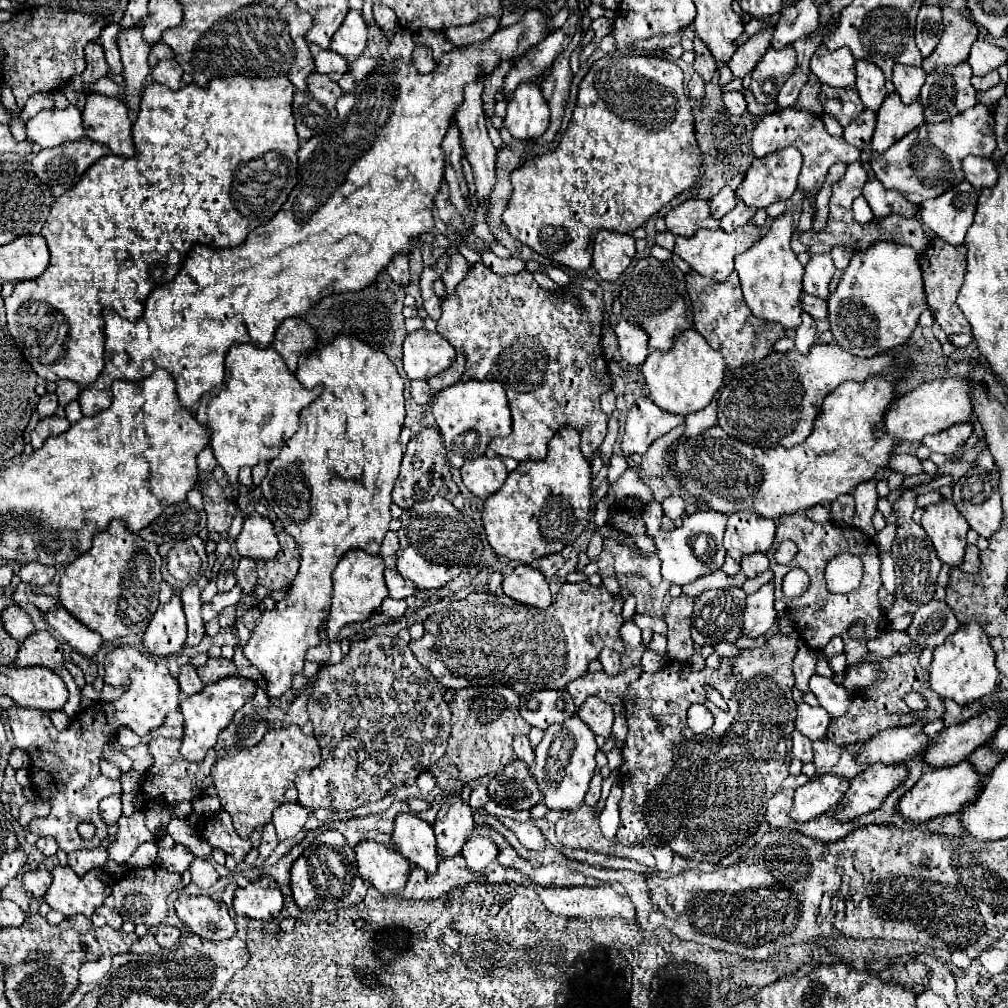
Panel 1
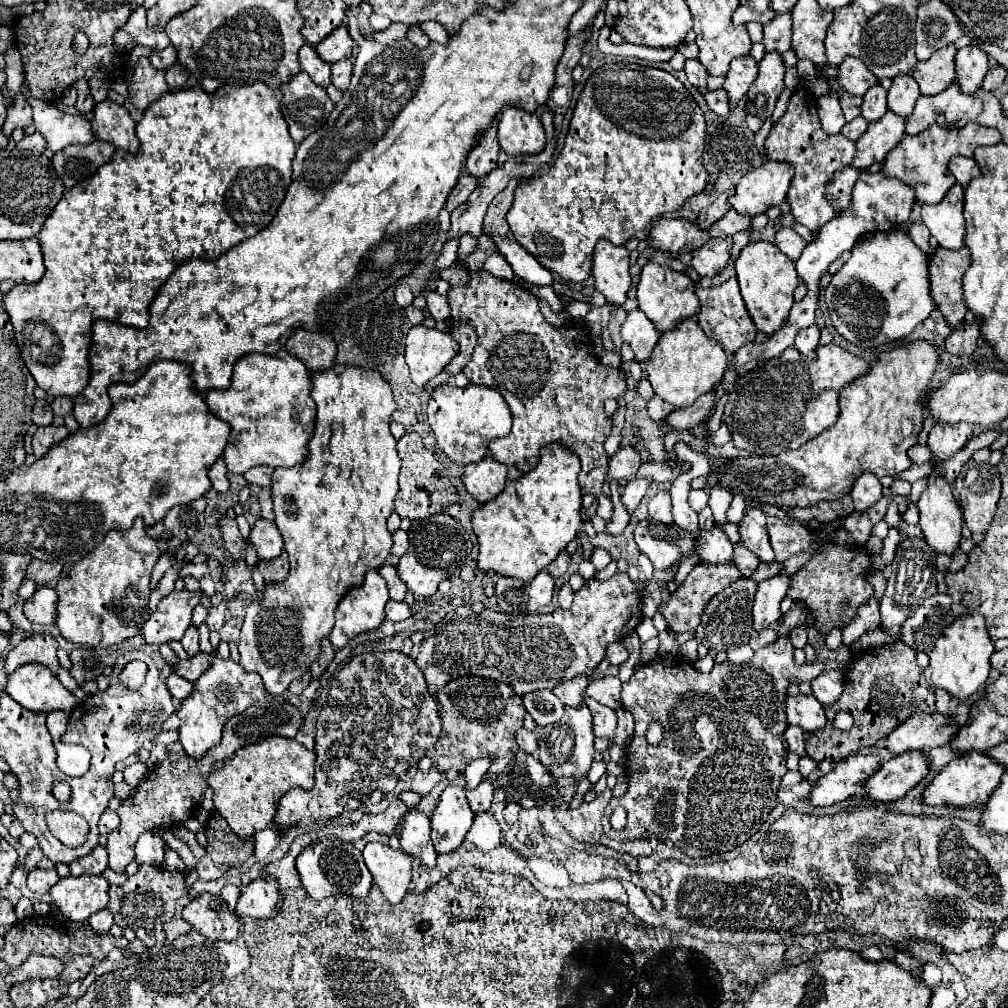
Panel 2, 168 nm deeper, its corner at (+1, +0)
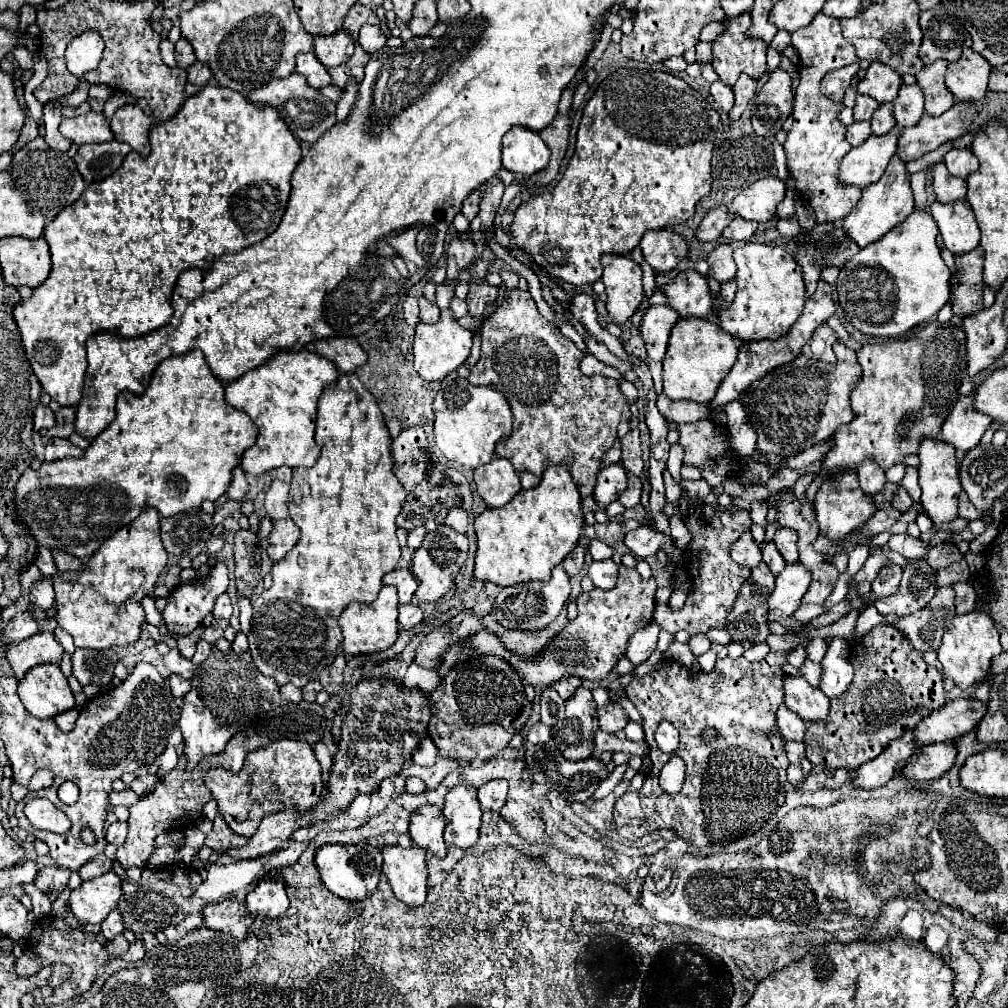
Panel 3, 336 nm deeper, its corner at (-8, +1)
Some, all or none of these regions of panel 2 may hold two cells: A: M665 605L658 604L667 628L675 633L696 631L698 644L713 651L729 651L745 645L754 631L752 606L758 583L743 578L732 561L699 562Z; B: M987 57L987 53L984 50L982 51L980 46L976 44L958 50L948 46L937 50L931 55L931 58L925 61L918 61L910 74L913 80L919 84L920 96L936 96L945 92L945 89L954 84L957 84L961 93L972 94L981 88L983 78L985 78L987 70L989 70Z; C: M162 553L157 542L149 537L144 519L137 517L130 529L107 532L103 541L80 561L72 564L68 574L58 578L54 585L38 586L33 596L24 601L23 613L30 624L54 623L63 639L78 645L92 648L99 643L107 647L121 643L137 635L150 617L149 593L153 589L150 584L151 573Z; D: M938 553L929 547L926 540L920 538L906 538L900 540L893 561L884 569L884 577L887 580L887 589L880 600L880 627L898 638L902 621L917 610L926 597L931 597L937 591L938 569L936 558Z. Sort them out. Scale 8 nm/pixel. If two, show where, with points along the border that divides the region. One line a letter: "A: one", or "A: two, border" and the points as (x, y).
A: two, border (742, 576), (730, 583), (704, 607), (696, 630)
B: two, border (957, 50), (953, 57), (953, 81), (955, 83)
C: two, border (54, 585), (57, 598), (55, 616), (53, 618), (54, 623)
D: one

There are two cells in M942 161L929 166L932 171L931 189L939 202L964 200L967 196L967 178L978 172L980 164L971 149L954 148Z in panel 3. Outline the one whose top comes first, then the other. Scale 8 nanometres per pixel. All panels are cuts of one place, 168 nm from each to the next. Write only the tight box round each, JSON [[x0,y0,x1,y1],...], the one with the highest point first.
[[942,148,980,179],[929,161,967,202]]

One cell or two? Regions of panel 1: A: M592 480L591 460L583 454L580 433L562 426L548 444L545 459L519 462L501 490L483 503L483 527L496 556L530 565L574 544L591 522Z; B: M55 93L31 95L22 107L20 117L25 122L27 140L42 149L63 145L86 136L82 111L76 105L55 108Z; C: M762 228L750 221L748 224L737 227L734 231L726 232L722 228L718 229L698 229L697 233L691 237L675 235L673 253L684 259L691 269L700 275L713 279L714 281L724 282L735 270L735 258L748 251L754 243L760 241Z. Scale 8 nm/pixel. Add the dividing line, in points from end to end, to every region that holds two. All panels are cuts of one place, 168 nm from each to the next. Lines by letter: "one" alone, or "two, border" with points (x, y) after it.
A: one
B: two, border (54, 108), (45, 108), (25, 122)
C: one

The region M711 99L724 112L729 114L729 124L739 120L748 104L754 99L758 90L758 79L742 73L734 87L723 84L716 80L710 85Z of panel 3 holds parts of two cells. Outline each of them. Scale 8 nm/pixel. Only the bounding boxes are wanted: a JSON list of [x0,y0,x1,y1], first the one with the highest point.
[[729,73,758,125],[710,80,735,113]]

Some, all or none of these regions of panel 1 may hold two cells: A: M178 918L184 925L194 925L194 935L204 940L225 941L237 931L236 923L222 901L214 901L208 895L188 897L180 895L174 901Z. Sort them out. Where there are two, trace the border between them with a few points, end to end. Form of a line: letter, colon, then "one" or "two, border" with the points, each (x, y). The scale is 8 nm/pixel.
A: one

